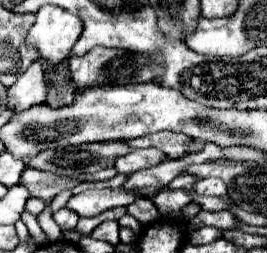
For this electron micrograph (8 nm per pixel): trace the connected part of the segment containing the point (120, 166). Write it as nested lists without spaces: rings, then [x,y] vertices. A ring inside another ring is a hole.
[[[133,148],[131,154],[125,154],[125,156],[119,156],[117,162],[115,162],[115,170],[121,172],[121,174],[133,174],[137,170],[143,170],[143,168],[151,168],[155,164],[159,164],[161,160],[165,160],[167,156],[157,150],[157,148],[145,148],[145,150],[139,150],[139,148]]]

